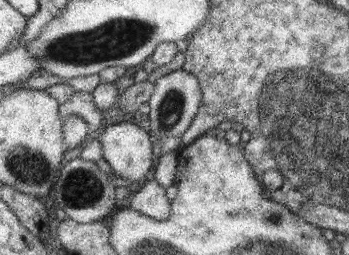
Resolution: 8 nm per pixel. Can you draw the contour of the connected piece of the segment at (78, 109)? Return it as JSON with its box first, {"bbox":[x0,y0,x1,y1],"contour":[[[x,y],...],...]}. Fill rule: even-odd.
{"bbox":[58,92,103,133],"contour":[[[74,92],[74,94],[61,104],[58,104],[59,120],[65,122],[67,116],[79,116],[87,122],[88,127],[94,133],[94,130],[101,127],[100,121],[103,119],[102,111],[95,109],[93,97],[88,92]]]}

